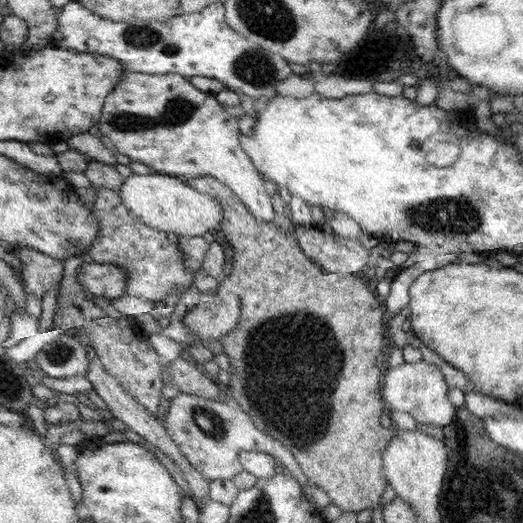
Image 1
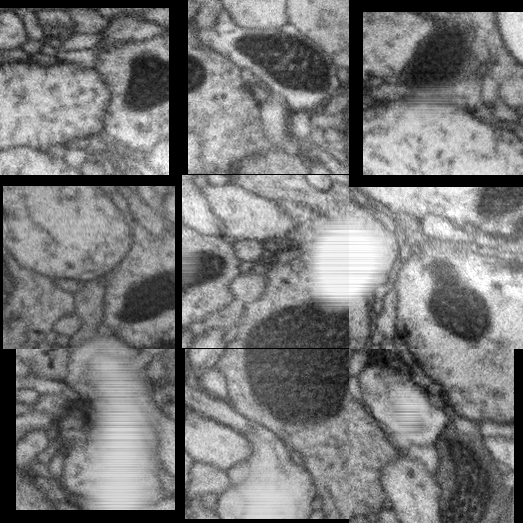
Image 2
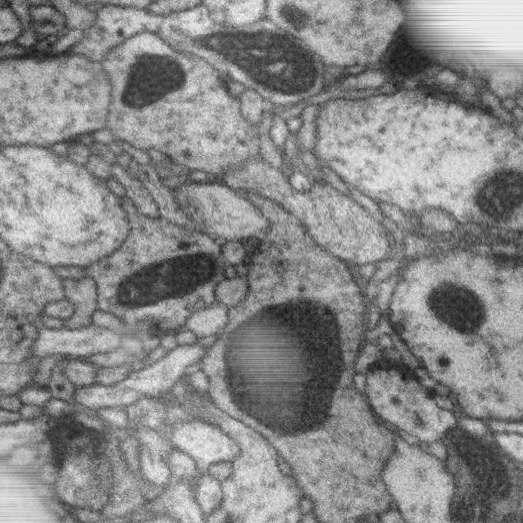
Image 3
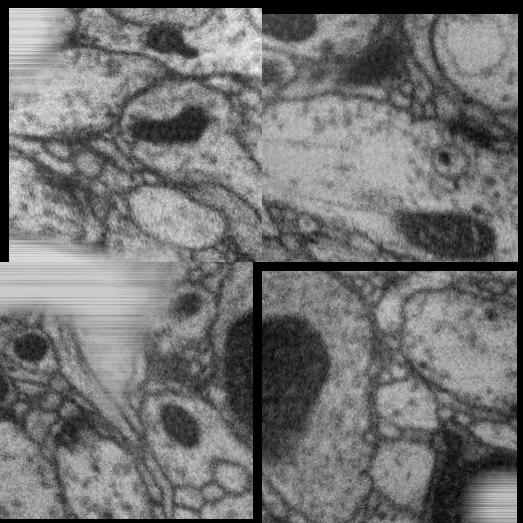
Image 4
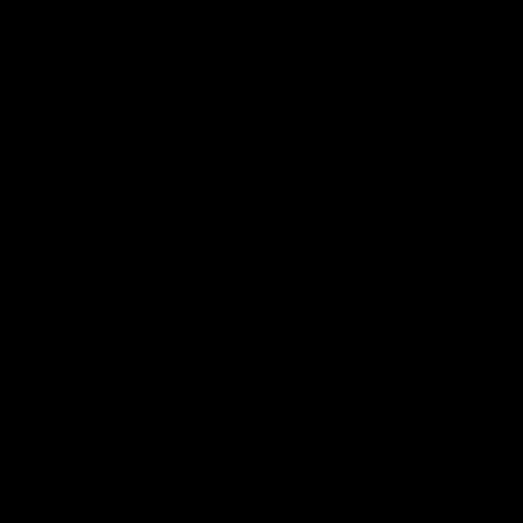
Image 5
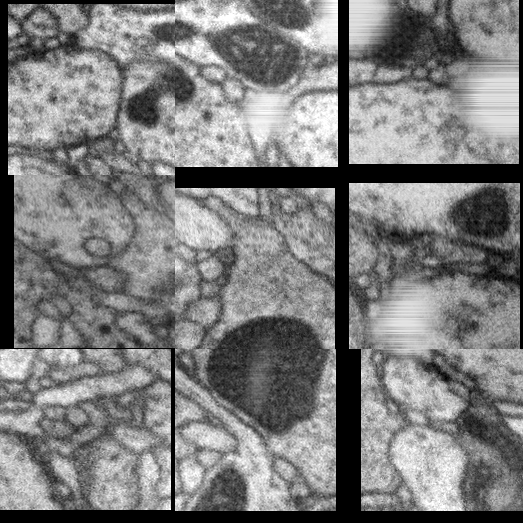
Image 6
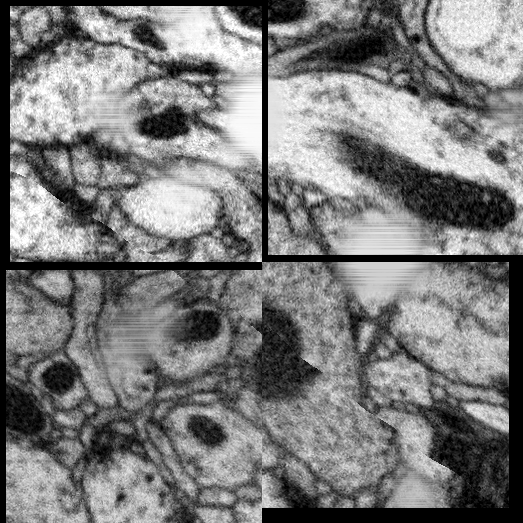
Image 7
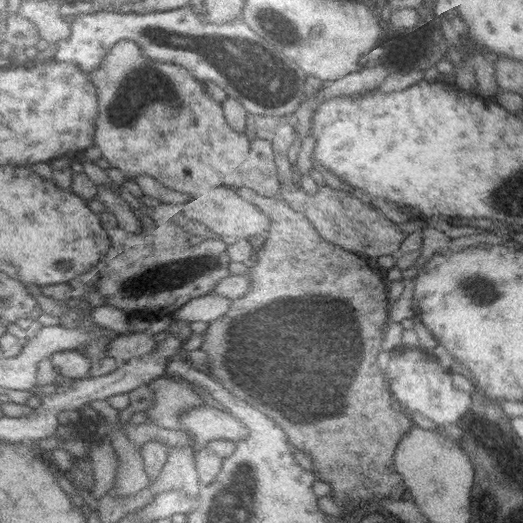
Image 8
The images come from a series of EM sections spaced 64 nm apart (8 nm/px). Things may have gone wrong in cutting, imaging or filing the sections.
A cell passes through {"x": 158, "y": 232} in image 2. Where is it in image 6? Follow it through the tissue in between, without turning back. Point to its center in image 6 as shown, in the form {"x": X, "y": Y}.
{"x": 136, "y": 183}

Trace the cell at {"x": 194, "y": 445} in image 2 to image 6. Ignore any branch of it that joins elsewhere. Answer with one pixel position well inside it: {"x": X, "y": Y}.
{"x": 208, "y": 434}

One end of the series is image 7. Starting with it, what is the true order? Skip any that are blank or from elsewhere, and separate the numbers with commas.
7, 4, 1, 6, 8, 3, 2

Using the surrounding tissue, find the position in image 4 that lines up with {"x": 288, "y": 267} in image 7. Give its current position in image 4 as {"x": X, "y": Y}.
{"x": 309, "y": 293}

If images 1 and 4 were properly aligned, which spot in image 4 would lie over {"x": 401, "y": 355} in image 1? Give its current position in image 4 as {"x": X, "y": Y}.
{"x": 388, "y": 371}

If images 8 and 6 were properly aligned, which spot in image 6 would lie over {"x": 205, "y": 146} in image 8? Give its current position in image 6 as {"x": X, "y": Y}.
{"x": 204, "y": 121}

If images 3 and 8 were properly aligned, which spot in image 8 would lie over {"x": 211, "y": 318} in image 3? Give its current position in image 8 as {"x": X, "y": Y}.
{"x": 214, "y": 305}

